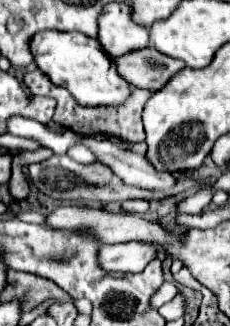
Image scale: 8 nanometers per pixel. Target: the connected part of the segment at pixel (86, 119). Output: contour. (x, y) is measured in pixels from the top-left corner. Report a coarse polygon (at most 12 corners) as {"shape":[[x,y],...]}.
{"shape":[[40,70],[24,74],[34,96],[56,100],[54,122],[80,136],[144,140],[148,90],[118,106],[80,106]]}

